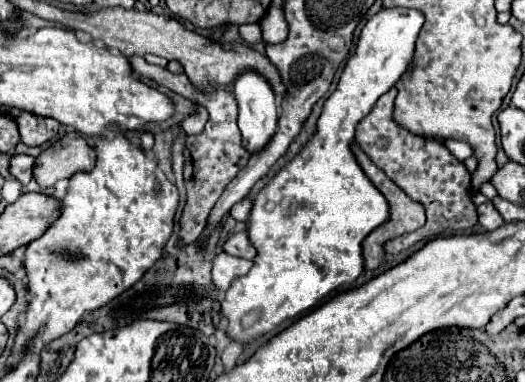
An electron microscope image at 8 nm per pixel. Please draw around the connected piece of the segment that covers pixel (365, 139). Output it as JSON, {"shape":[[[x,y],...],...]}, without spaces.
{"shape":[[[389,89],[379,97],[369,115],[361,119],[357,125],[357,143],[367,153],[367,157],[385,171],[385,175],[401,187],[413,201],[419,201],[425,207],[427,223],[415,233],[407,233],[405,237],[397,237],[397,241],[389,241],[385,245],[387,253],[401,253],[411,249],[417,243],[427,243],[429,239],[441,233],[455,233],[463,229],[471,229],[477,223],[477,207],[471,201],[471,173],[465,165],[445,147],[443,141],[423,139],[419,135],[409,133],[403,127],[397,127],[393,121],[393,101],[397,89]]]}

